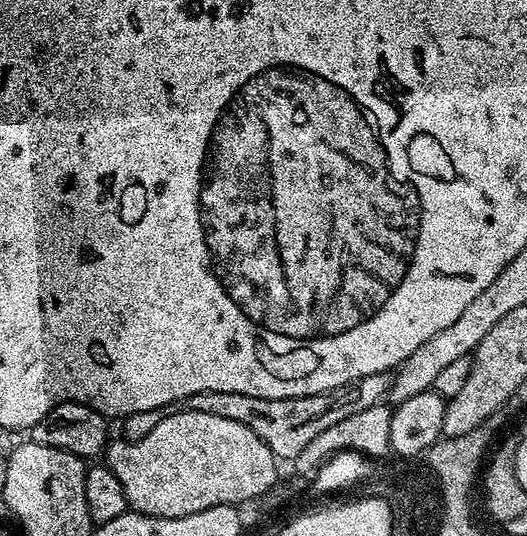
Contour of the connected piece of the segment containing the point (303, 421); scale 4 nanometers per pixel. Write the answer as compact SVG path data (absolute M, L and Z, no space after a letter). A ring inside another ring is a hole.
M388 373L376 374L375 376L363 376L354 382L343 384L339 388L331 388L322 394L315 396L303 396L302 398L284 398L283 400L267 400L259 396L243 396L239 392L203 392L182 402L172 402L163 408L151 408L147 412L135 412L128 414L123 420L125 426L124 437L131 442L138 442L143 436L172 414L178 414L184 410L191 412L211 412L222 414L231 420L239 420L239 424L247 424L267 448L278 460L292 460L311 444L314 436L319 436L331 424L339 424L339 420L347 420L347 416L355 416L355 412L363 412L363 408L371 408L378 405L388 395L391 378Z

